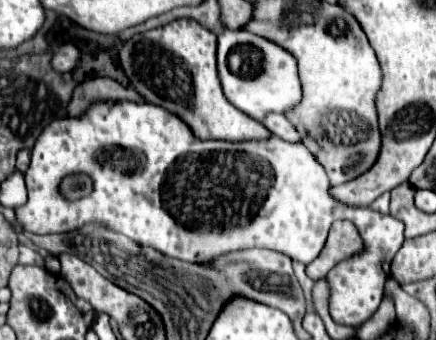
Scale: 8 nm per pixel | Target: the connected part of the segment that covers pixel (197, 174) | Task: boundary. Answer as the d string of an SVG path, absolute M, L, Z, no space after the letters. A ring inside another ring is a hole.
M122 101L114 105L94 105L86 117L54 121L32 149L26 187L28 201L22 209L16 209L16 217L24 231L62 233L80 229L86 223L98 223L130 237L142 247L152 247L166 257L198 265L210 265L220 255L252 247L274 249L302 263L310 263L322 251L330 225L336 219L348 219L358 227L366 249L360 257L338 263L326 275L330 287L330 315L340 323L364 323L376 313L382 301L384 281L390 277L390 261L404 241L402 221L370 207L352 207L334 199L326 169L304 145L288 143L278 137L258 143L198 141L178 117L150 103ZM68 173L88 173L94 179L92 195L80 201L64 201L58 193L58 185Z

